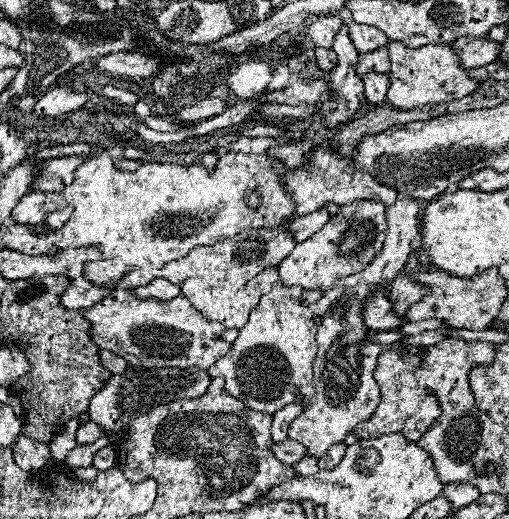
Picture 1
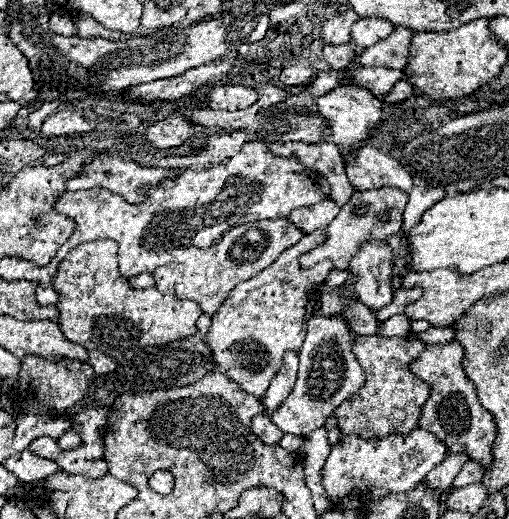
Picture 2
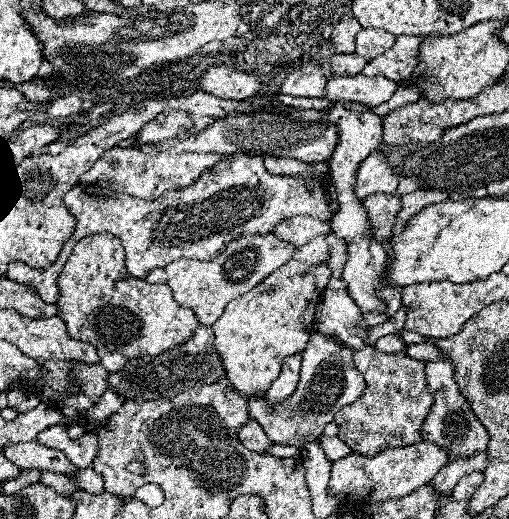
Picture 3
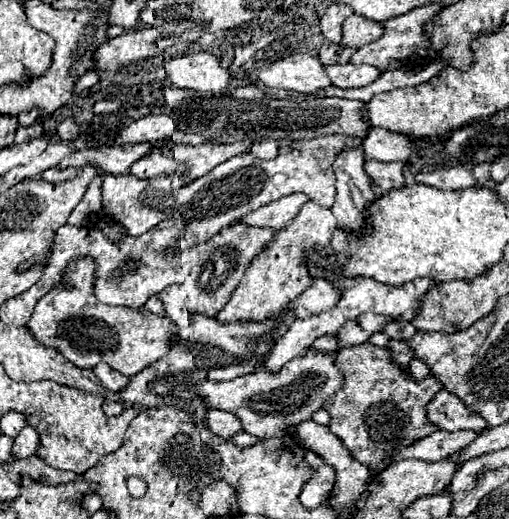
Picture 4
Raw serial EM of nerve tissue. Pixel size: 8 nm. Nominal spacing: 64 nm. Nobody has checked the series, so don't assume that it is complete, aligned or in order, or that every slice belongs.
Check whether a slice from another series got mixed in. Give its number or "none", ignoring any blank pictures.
none

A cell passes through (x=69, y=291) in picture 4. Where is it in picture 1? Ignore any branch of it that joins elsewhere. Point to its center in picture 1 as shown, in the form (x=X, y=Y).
(x=154, y=333)

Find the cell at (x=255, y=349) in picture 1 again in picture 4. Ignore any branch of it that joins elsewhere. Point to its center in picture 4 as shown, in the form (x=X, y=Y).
(x=273, y=279)

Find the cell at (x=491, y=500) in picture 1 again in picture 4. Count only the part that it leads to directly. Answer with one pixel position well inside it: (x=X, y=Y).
(x=434, y=507)

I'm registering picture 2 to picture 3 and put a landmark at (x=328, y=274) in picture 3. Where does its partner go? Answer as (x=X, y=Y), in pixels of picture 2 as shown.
(x=331, y=262)

